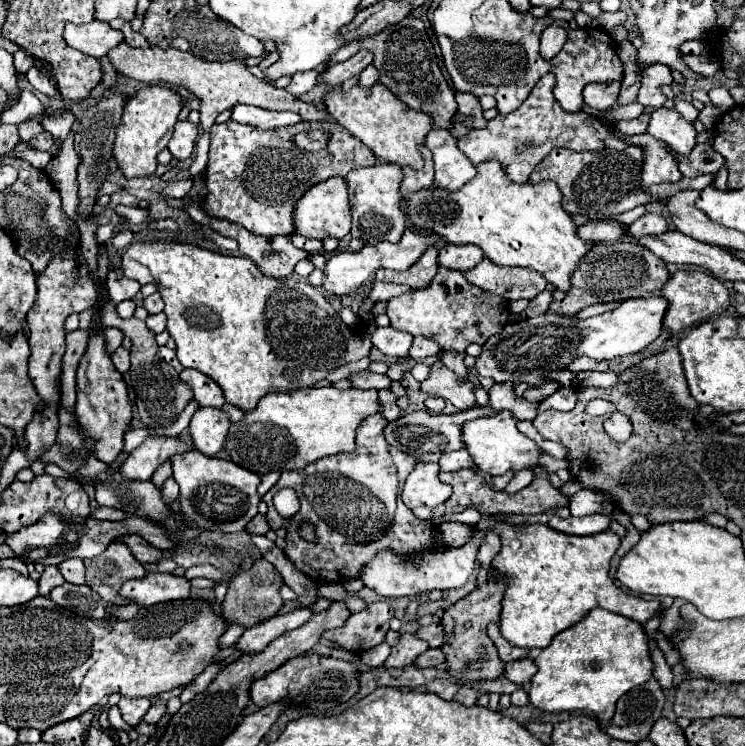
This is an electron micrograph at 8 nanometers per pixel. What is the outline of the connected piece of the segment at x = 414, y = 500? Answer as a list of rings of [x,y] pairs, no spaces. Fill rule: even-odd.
[[[417,462],[413,472],[405,480],[403,502],[413,510],[419,506],[437,508],[451,496],[451,486],[443,484],[439,478],[439,464],[435,462]]]

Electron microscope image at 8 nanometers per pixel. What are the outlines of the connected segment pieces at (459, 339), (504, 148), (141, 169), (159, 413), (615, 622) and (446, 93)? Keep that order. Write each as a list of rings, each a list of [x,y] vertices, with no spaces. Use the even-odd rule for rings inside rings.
[[[439,268],[427,288],[389,300],[387,316],[393,328],[413,336],[427,336],[447,352],[465,352],[469,344],[485,344],[491,336],[503,330],[509,318],[509,302],[503,300],[503,296],[475,288],[459,270]]]
[[[547,74],[539,80],[531,96],[511,114],[497,114],[493,120],[475,132],[469,132],[459,142],[459,150],[473,162],[479,164],[483,160],[497,160],[511,182],[527,182],[529,174],[535,166],[553,150],[553,148],[571,148],[575,152],[581,150],[603,150],[603,140],[611,134],[623,138],[615,128],[603,120],[591,118],[583,110],[579,112],[565,112],[553,96],[555,76]]]
[[[147,86],[141,88],[129,102],[125,104],[125,112],[121,124],[117,128],[115,140],[115,162],[123,170],[127,178],[151,176],[157,168],[157,154],[167,148],[167,142],[173,134],[173,126],[181,112],[181,96],[173,88],[165,86]]]
[[[107,300],[103,306],[101,306],[101,322],[107,326],[107,324],[113,324],[115,328],[123,330],[127,338],[131,338],[133,346],[131,346],[131,368],[129,368],[129,378],[131,378],[131,386],[135,390],[135,404],[137,404],[137,410],[139,410],[139,416],[143,420],[145,426],[149,428],[163,428],[163,426],[169,426],[177,420],[179,412],[187,406],[187,402],[193,398],[193,390],[187,382],[183,382],[177,374],[177,370],[173,366],[169,366],[167,362],[159,360],[157,358],[157,342],[155,342],[155,334],[145,326],[143,320],[137,320],[137,318],[129,318],[129,320],[123,320],[117,316],[115,312],[115,304],[111,300]]]
[[[593,608],[575,626],[557,634],[553,642],[541,650],[539,658],[535,658],[539,670],[531,678],[529,700],[547,712],[589,710],[593,716],[605,712],[605,722],[609,722],[615,702],[651,678],[653,662],[647,648],[643,624],[623,618],[621,614],[611,614],[609,610]],[[593,662],[597,662],[599,668],[593,668]]]
[[[407,16],[405,20],[401,20],[399,24],[387,26],[383,32],[353,42],[353,44],[345,44],[341,52],[335,52],[335,56],[331,58],[331,62],[345,62],[347,58],[351,58],[357,50],[367,48],[375,54],[375,68],[381,74],[381,82],[399,98],[403,100],[409,108],[429,114],[433,118],[433,128],[445,128],[451,130],[451,122],[453,116],[457,112],[457,102],[455,102],[455,90],[447,84],[447,80],[443,78],[439,66],[437,66],[437,58],[433,52],[433,44],[427,36],[425,24],[415,18],[415,16]]]

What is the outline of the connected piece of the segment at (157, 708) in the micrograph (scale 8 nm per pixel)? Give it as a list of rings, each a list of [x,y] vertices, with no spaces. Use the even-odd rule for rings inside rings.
[[[153,702],[151,708],[149,708],[149,712],[145,714],[145,722],[149,722],[149,724],[157,724],[157,722],[165,716],[165,712],[167,712],[165,704],[161,704],[161,702]]]

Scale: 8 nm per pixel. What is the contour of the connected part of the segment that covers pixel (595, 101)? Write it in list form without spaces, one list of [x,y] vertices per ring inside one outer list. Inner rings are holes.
[[[603,82],[603,84],[587,84],[583,90],[585,102],[595,110],[607,110],[617,104],[621,82]]]

